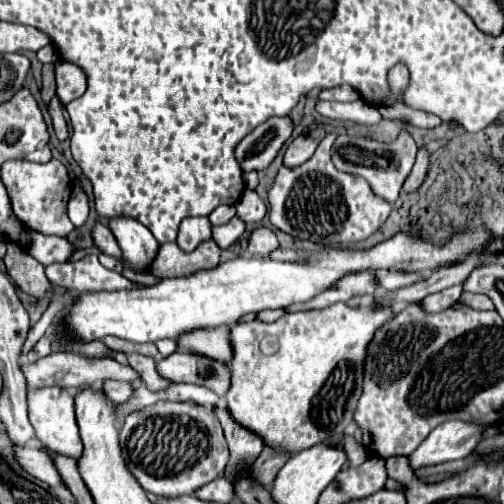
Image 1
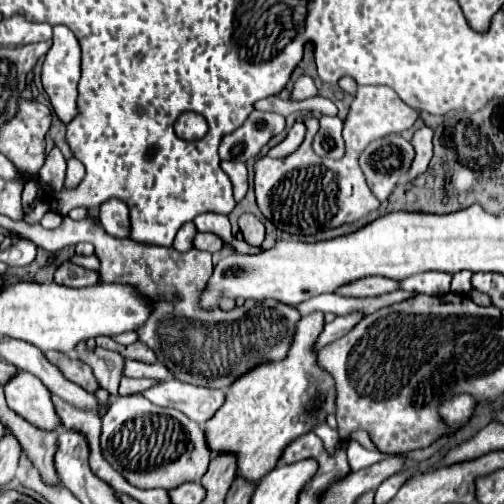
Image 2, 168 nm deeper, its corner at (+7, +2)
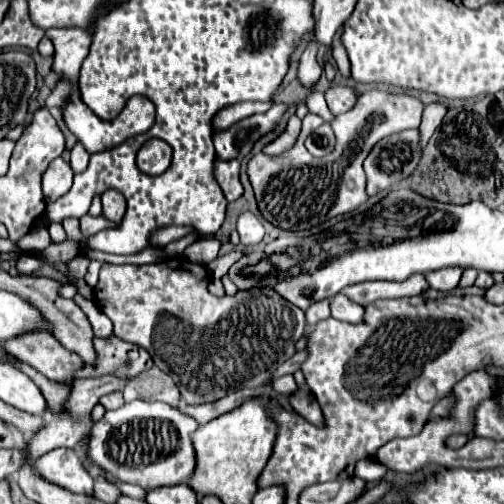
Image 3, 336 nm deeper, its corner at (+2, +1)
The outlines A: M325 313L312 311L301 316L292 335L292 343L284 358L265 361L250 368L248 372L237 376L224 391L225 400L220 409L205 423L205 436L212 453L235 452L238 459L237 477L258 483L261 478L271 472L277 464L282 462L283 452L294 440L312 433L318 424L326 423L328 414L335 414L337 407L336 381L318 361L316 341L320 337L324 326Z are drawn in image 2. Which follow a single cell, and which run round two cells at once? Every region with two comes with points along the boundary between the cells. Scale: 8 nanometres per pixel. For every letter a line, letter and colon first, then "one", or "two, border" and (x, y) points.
A: one

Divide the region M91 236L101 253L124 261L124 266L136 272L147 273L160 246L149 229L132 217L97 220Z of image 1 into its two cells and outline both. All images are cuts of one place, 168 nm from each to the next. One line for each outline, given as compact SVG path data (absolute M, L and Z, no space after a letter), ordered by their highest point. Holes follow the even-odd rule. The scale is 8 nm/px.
M113 217L107 223L122 250L124 266L147 273L160 246L153 234L132 217Z
M105 218L97 220L97 224L92 227L91 236L94 246L99 248L101 253L122 260L122 250L120 250L115 235L111 233Z

